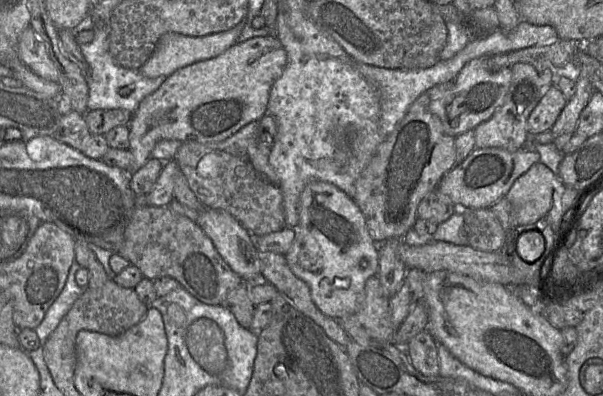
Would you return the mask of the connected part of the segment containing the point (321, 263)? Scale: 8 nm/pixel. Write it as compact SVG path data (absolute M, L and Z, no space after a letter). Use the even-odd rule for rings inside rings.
M312 181L302 191L295 239L285 258L294 275L309 286L311 298L317 308L336 320L341 320L360 309L365 283L371 276L378 275L379 269L378 243L371 237L359 206L344 191L324 181Z

